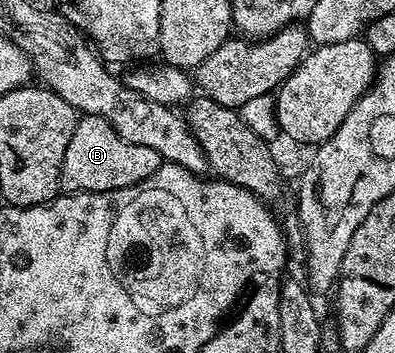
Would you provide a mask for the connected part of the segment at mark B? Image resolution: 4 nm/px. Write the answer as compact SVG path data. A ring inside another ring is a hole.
M83 115L77 129L73 129L69 149L65 149L59 186L67 193L112 191L150 179L160 165L159 154L153 149L145 149L145 145L133 145L122 139L107 119L99 115Z

